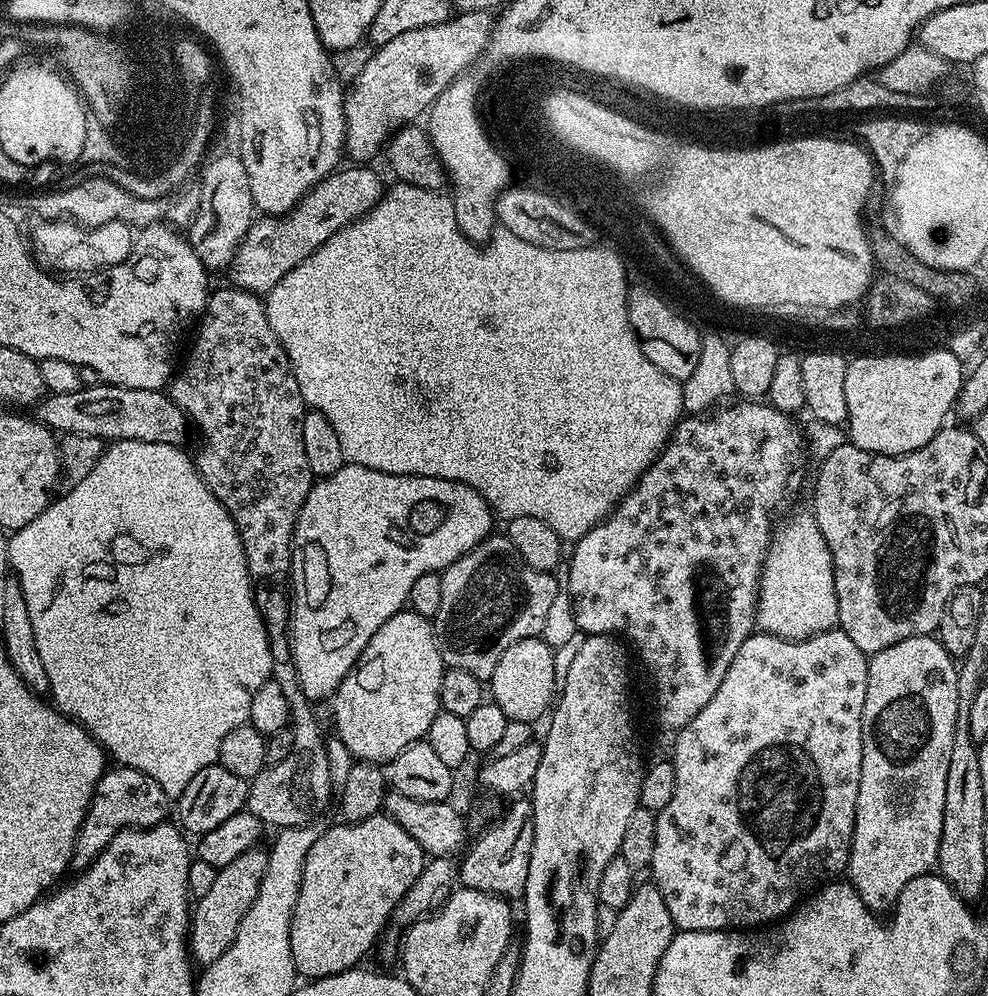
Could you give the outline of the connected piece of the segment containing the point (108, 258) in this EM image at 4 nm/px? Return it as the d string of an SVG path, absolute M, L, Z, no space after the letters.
M64 218L51 220L49 224L44 224L44 228L30 229L30 245L36 251L38 262L42 266L49 266L53 273L70 276L94 274L107 267L123 264L131 257L129 255L134 246L135 233L123 224L117 223L116 226L120 226L120 228L116 228L116 230L120 230L120 236L116 236L120 240L100 240L104 236L102 234L98 236L96 229L92 231L92 234L88 234L83 226L74 221Z

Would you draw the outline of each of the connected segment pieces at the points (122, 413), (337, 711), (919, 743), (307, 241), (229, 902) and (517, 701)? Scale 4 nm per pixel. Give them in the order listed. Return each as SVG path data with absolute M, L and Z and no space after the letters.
M96 382L93 388L81 386L70 394L45 395L35 405L34 416L53 433L86 434L105 442L137 440L180 446L190 429L188 415L172 401L167 391L123 388L107 382Z
M401 610L382 622L374 638L370 638L367 646L360 651L356 665L346 674L346 678L342 678L331 701L332 716L336 719L335 735L345 743L353 758L384 766L402 754L402 750L406 750L406 746L415 740L425 739L430 722L434 722L434 718L442 711L440 691L445 667L440 648L436 645L434 624L429 617L420 616L411 610Z
M935 635L906 638L886 650L871 653L868 661L866 706L862 710L862 778L858 782L858 802L856 803L854 834L848 855L846 880L873 913L880 914L880 911L890 907L899 896L901 899L905 895L910 878L925 875L929 870L937 867L938 846L942 836L942 810L945 809L946 800L946 774L950 770L950 750L954 746L956 716L959 712L958 664Z
M344 166L331 172L322 182L315 184L308 195L303 196L285 216L253 219L250 230L242 238L240 247L232 256L232 263L226 269L226 275L232 279L229 281L247 292L266 294L278 286L278 282L282 282L282 278L286 278L294 266L310 258L314 250L334 238L338 230L366 215L384 197L386 184L380 181L374 169L368 168L372 166L352 167L356 168Z
M257 846L246 850L246 854L234 858L230 866L219 869L214 886L195 901L190 916L188 943L191 959L197 965L213 964L230 946L230 942L234 942L234 934L238 934L238 926L242 918L246 918L246 910L250 910L254 898L258 898L258 890L266 874L268 852L262 849L263 847Z
M540 636L514 642L514 646L510 646L502 658L498 658L498 666L494 666L490 696L509 720L527 724L536 722L544 711L545 715L553 707L557 692L558 685L554 682L554 649Z

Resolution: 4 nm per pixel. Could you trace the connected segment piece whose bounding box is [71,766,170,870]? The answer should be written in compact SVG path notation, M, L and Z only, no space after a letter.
M123 766L109 767L96 783L92 805L84 811L84 821L72 851L71 867L76 870L90 867L98 854L102 854L102 850L106 850L106 846L110 846L112 839L122 830L165 823L169 819L168 804L170 797L164 793L162 786L158 786L158 782L154 782L154 778L150 778L150 774Z

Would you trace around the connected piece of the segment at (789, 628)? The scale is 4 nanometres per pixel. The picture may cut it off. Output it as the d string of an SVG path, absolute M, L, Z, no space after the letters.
M804 512L773 531L754 605L755 627L784 640L805 640L831 632L840 622L830 550L826 546L826 538L822 538L822 530L818 530L815 516Z

